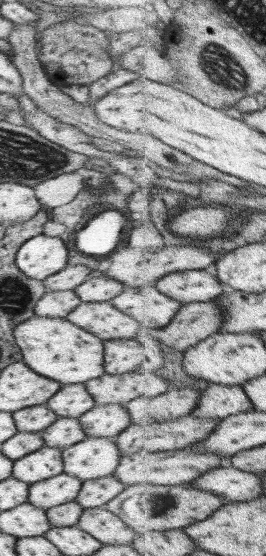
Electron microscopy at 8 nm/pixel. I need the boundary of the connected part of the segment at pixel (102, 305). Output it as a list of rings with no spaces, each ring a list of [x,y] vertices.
[[[81,301],[65,319],[102,341],[116,338],[130,339],[137,337],[140,331],[138,322],[115,309],[109,301]]]

